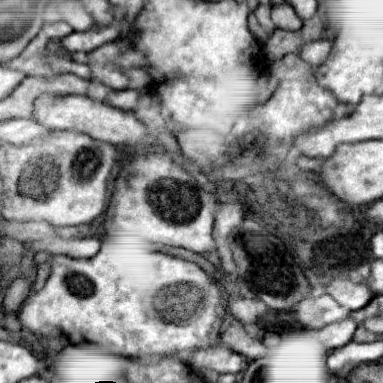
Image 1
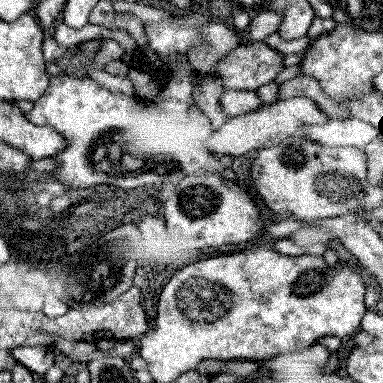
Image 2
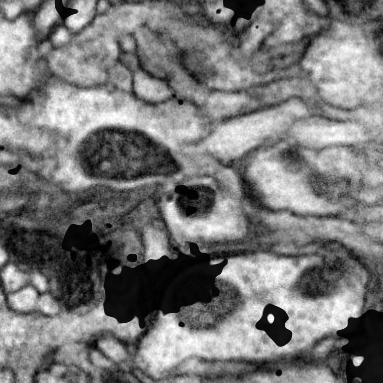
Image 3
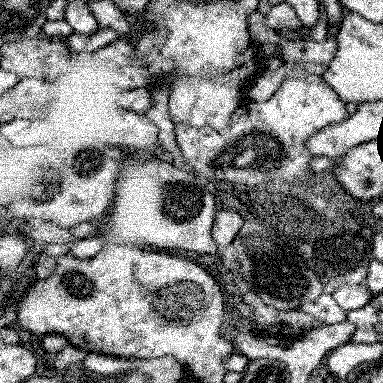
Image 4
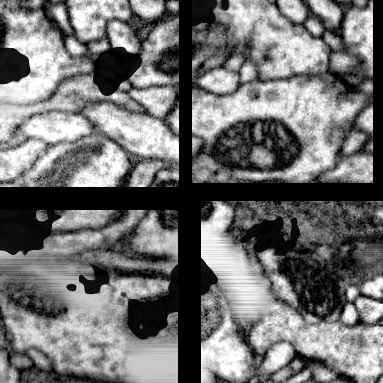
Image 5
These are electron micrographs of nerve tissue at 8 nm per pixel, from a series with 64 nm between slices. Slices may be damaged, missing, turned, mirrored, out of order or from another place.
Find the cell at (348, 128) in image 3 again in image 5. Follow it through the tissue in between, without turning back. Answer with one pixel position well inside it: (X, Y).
(53, 129)

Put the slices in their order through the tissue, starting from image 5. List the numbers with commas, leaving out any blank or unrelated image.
5, 3, 2, 4, 1

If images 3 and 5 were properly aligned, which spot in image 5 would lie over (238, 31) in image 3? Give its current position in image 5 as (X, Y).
(131, 26)

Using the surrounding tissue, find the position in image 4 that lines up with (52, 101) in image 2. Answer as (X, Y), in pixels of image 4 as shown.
(330, 101)

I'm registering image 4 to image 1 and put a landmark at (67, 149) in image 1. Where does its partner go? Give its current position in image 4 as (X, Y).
(67, 149)

